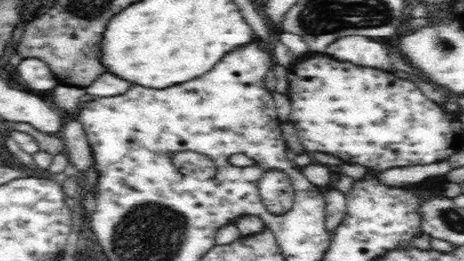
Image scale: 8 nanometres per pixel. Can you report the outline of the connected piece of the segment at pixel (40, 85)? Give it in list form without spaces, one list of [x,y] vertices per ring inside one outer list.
[[[22,58],[16,71],[29,90],[38,94],[49,93],[59,85],[50,67],[37,58]]]

